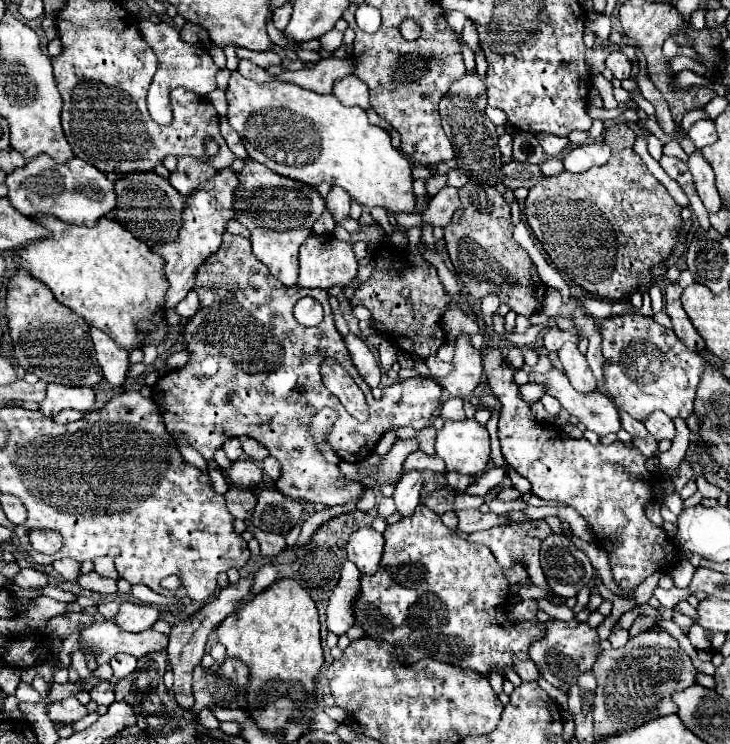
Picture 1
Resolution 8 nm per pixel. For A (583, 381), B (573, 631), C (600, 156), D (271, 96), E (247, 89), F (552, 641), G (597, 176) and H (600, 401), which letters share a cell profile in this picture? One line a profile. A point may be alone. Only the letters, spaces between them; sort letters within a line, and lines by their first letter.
A
B F
C
D E
G
H

